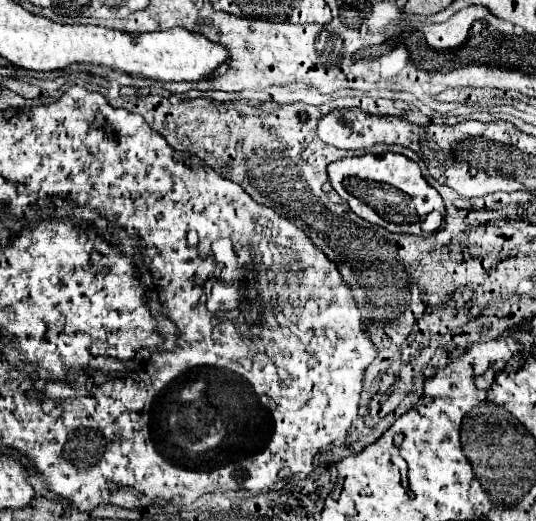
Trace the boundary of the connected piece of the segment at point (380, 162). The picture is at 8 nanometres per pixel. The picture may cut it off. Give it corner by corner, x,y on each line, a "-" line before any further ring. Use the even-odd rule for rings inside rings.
398,153
362,155
334,161
328,165
328,177
336,193
344,201
348,201
350,209
358,217
390,233
424,235
422,221
430,211
440,211
442,215
446,215
440,193
422,177
418,163

